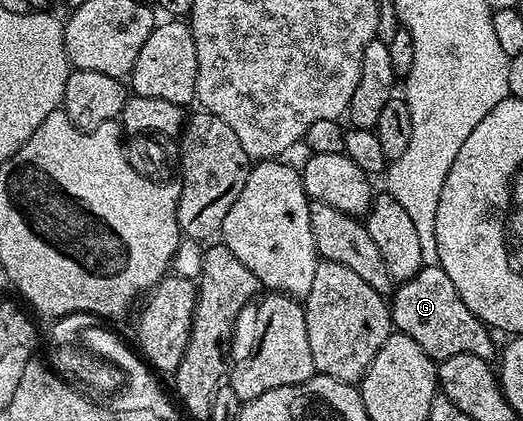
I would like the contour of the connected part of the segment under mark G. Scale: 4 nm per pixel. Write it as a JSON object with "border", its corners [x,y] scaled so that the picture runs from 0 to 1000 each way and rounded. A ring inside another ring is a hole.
{"border":[[[839,627],[803,637],[792,660],[763,677],[748,705],[746,739],[755,786],[792,803],[826,855],[868,850],[868,841],[906,841],[935,860],[950,853],[952,817],[948,827],[943,791],[902,743],[899,727],[883,717],[876,689],[868,689],[868,670],[860,670],[860,651]]]}

